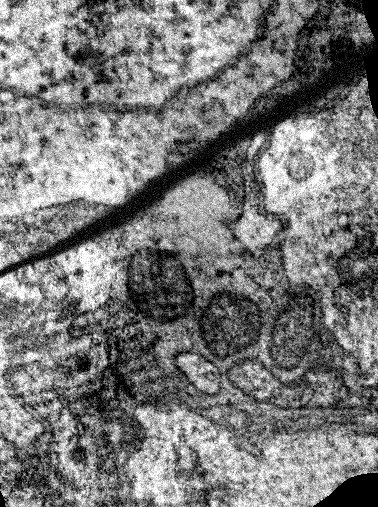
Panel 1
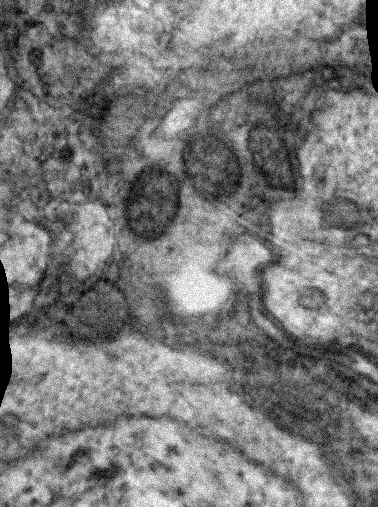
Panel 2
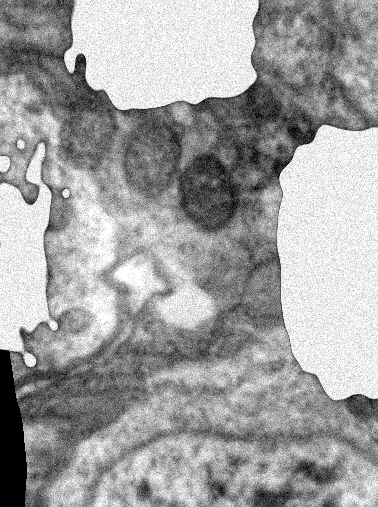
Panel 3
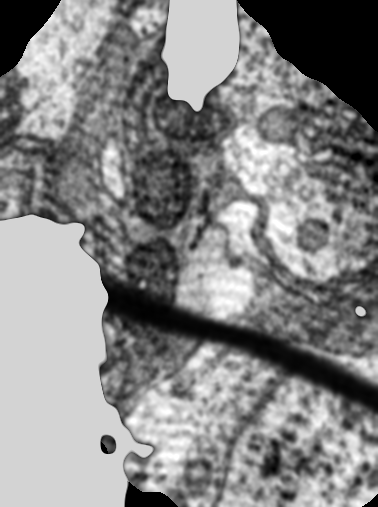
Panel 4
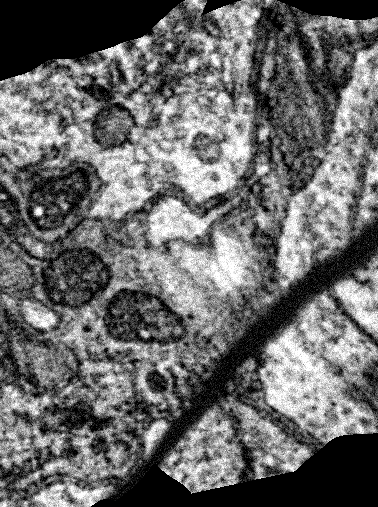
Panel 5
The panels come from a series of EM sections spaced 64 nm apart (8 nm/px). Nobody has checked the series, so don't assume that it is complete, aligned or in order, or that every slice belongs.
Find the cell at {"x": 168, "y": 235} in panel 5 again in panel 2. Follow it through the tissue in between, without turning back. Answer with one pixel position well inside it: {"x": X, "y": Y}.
{"x": 249, "y": 252}

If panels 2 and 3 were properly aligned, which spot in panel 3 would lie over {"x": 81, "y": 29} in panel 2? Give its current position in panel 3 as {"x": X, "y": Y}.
{"x": 270, "y": 24}

